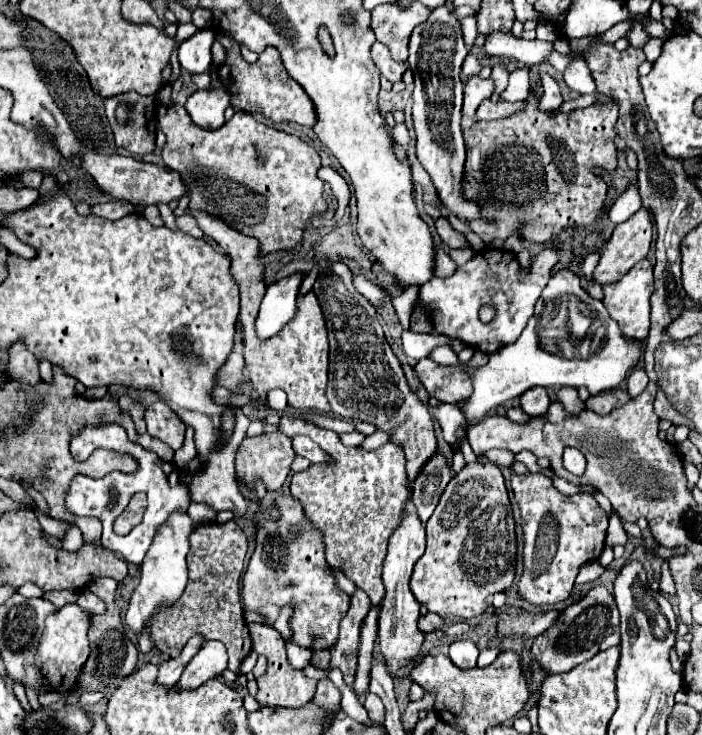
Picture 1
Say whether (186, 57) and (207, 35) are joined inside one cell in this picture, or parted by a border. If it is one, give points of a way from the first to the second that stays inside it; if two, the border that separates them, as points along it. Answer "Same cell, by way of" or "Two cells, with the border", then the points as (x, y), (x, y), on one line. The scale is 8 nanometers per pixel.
Same cell, by way of (191, 51)

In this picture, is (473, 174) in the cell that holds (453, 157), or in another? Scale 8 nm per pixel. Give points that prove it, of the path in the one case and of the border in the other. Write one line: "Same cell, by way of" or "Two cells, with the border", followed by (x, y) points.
Two cells, with the border (463, 131), (466, 159), (461, 195), (464, 200), (478, 203), (481, 208), (480, 217), (467, 221)

